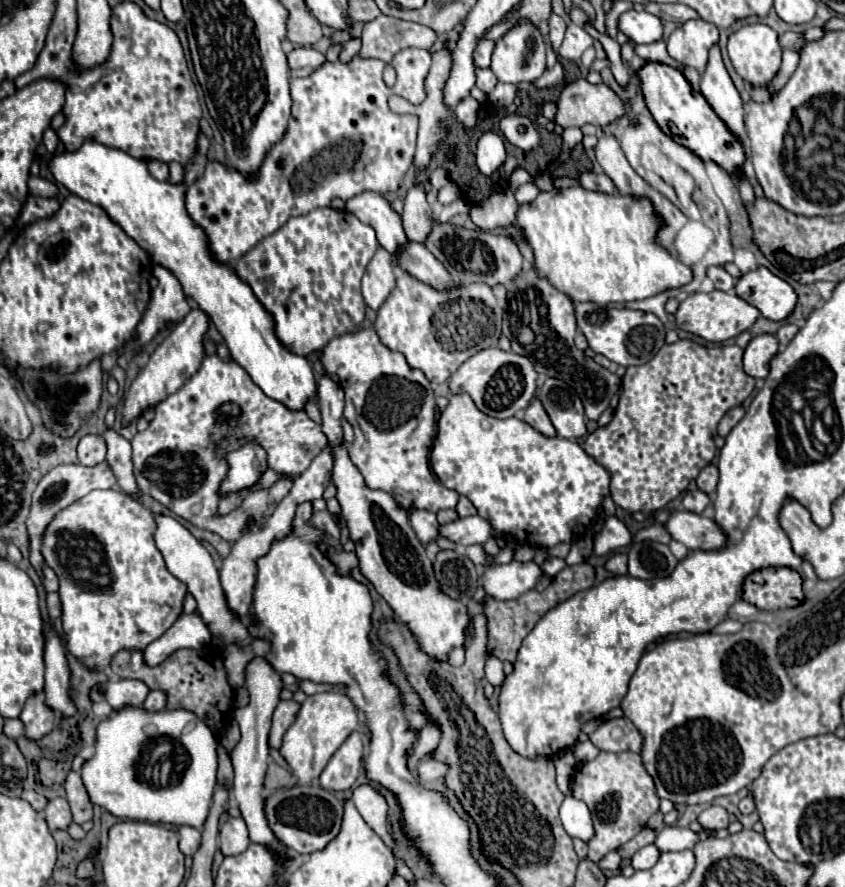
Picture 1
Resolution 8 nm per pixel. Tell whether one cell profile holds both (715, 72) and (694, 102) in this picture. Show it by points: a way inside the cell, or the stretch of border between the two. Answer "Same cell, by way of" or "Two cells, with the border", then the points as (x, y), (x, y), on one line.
Two cells, with the border (699, 89), (702, 96), (710, 104), (710, 108), (716, 112), (716, 116), (719, 116), (720, 120), (727, 124), (728, 130), (743, 144)

